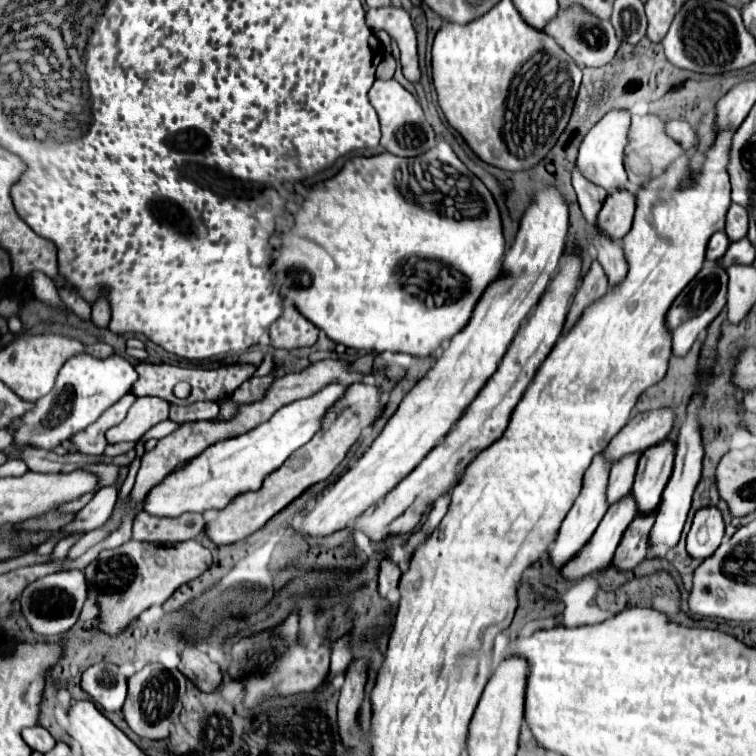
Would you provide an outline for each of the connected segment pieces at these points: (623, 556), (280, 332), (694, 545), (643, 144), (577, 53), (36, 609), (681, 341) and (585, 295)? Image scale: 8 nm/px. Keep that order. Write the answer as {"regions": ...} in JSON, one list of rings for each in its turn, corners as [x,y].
{"regions":[[[[658,510],[648,514],[638,514],[636,520],[626,528],[612,560],[620,570],[632,570],[646,558],[650,548],[650,530],[654,526],[656,514]]],[[[284,300],[282,316],[272,324],[270,328],[270,346],[282,348],[282,350],[294,350],[294,348],[306,348],[314,346],[318,338],[318,328],[310,324],[290,300]]],[[[716,506],[700,508],[694,516],[692,528],[686,536],[688,554],[696,560],[704,560],[716,552],[724,536],[722,512]]],[[[632,114],[628,128],[628,144],[624,150],[624,168],[632,186],[642,186],[652,178],[660,176],[680,156],[684,156],[684,148],[680,148],[680,144],[666,134],[664,120],[660,120],[656,114]]],[[[570,8],[568,12],[560,10],[558,18],[548,24],[546,34],[560,44],[560,48],[576,62],[584,66],[604,66],[608,64],[620,46],[620,40],[614,34],[614,28],[608,20],[596,20],[596,16],[588,16],[588,12],[580,12],[580,8]]],[[[68,570],[68,572],[56,572],[48,574],[36,582],[32,582],[20,596],[22,614],[26,616],[30,628],[40,636],[56,636],[66,632],[74,622],[78,620],[78,614],[82,610],[82,604],[88,594],[88,584],[84,570]]],[[[704,262],[704,268],[694,276],[692,284],[688,284],[676,296],[670,310],[666,312],[666,328],[672,336],[672,354],[674,356],[686,356],[686,352],[698,340],[698,336],[722,312],[722,308],[726,306],[726,284],[728,284],[728,274],[718,262]]],[[[592,262],[592,268],[584,276],[582,286],[576,292],[574,302],[572,302],[570,310],[568,310],[566,324],[564,324],[564,332],[562,334],[566,334],[580,320],[584,308],[588,308],[590,304],[594,304],[596,300],[600,300],[606,294],[606,290],[608,290],[608,278],[606,278],[606,274],[604,274],[604,270],[600,268],[598,262]]]]}

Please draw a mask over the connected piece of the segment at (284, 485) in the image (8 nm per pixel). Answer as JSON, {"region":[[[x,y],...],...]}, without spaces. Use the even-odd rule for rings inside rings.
{"region":[[[352,384],[348,386],[346,396],[328,410],[322,430],[302,448],[298,448],[276,472],[272,472],[260,490],[240,494],[228,508],[218,512],[218,518],[206,524],[208,536],[216,544],[234,544],[238,540],[244,540],[258,528],[262,528],[274,514],[278,514],[282,508],[286,508],[294,498],[298,498],[308,486],[326,480],[334,468],[344,460],[348,448],[354,446],[354,442],[360,438],[360,432],[368,428],[384,410],[380,402],[380,392],[376,386],[370,384]]]}

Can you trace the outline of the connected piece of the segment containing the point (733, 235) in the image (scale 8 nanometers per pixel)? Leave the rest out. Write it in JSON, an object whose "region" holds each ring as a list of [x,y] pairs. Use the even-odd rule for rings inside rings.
{"region":[[[732,204],[728,214],[726,214],[726,236],[730,242],[734,240],[740,240],[746,236],[748,232],[748,214],[738,206],[738,204]]]}

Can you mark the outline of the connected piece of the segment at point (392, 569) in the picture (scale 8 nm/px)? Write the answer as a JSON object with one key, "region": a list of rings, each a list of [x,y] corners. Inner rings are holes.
{"region":[[[384,558],[380,562],[380,572],[378,572],[378,590],[382,596],[386,596],[392,588],[398,586],[398,580],[400,580],[400,568],[390,560],[390,558]]]}

